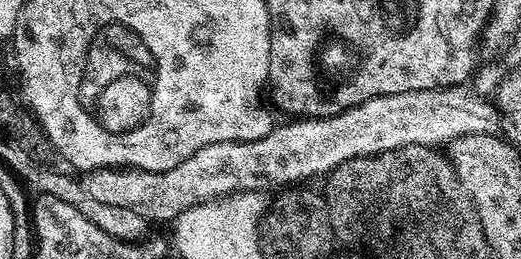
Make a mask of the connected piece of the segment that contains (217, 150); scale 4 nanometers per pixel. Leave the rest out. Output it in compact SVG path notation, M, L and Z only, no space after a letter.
M465 86L399 92L391 96L375 96L330 118L289 120L286 126L277 126L270 134L262 133L249 142L207 144L207 148L199 148L199 152L175 168L94 170L84 175L83 185L91 200L131 208L131 212L139 212L149 224L169 224L187 212L187 208L238 192L265 192L268 186L285 188L290 184L301 184L304 178L328 175L347 160L366 158L404 146L441 148L468 134L491 134L495 130L493 124L498 120L499 112L494 103L477 97Z

